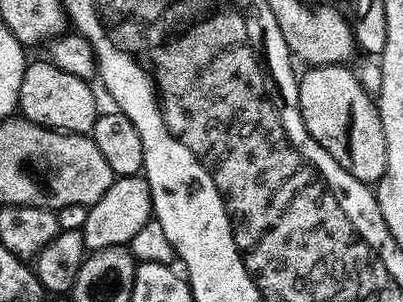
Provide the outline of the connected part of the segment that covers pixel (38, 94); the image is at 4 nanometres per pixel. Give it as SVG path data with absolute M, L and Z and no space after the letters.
M39 58L35 64L34 61L27 63L21 78L17 111L25 120L45 128L55 128L57 132L93 133L100 107L98 108L98 100L90 89L91 81L76 78L76 74L60 70L45 58Z

